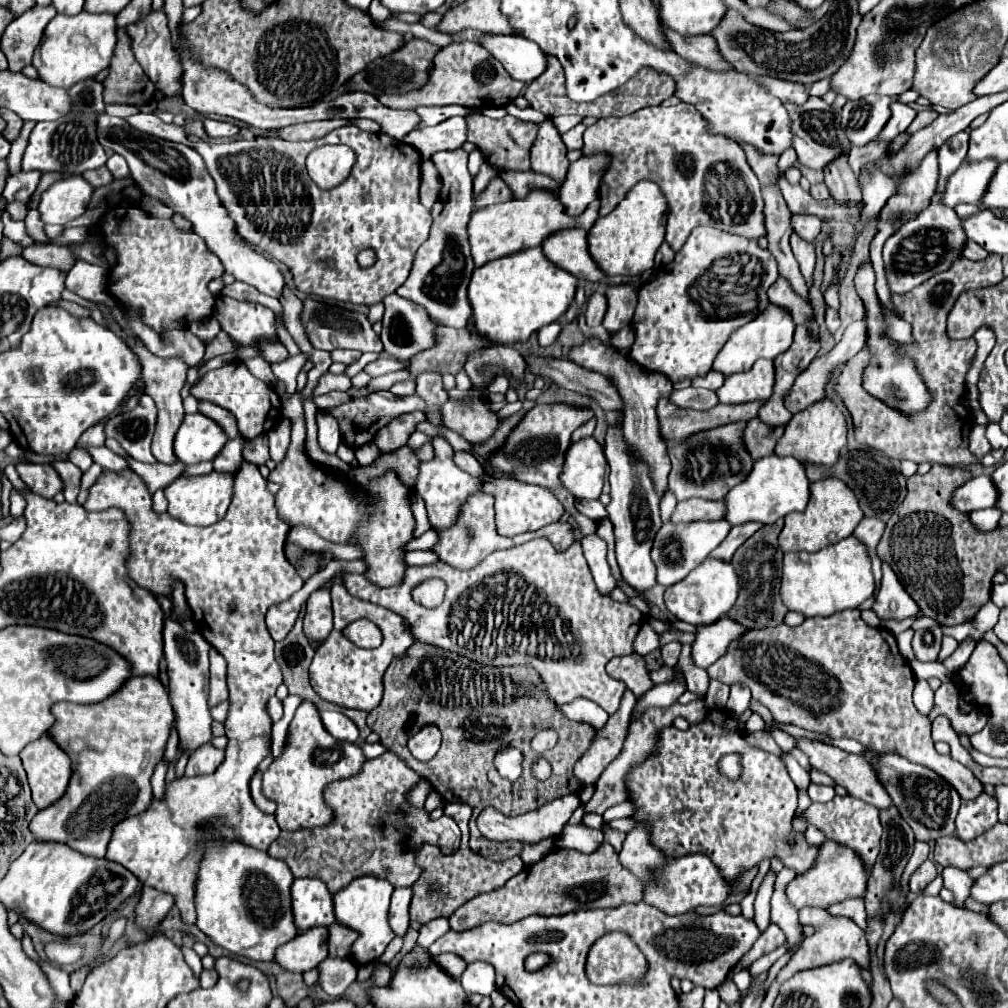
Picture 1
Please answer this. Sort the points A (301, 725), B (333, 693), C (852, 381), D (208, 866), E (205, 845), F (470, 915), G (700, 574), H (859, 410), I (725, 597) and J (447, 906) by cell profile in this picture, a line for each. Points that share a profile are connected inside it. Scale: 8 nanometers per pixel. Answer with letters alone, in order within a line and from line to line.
A
B
C H
D E
F
G I
J

